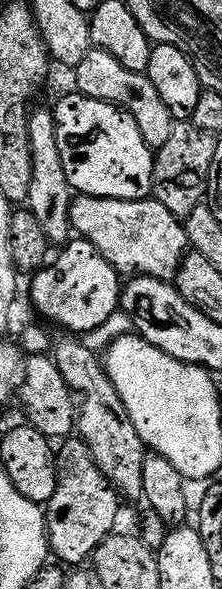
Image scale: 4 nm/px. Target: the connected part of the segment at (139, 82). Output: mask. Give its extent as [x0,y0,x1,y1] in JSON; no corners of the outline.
[73,47,176,151]

